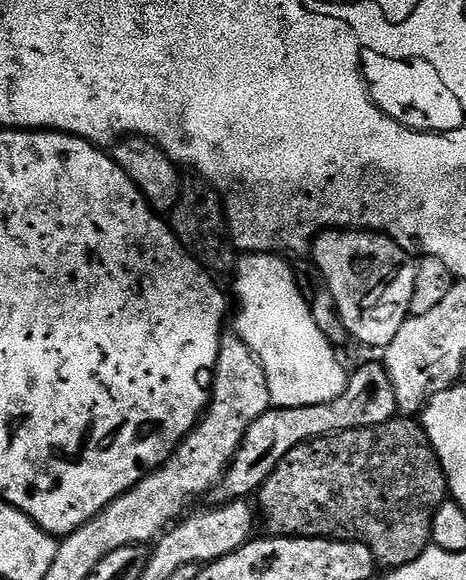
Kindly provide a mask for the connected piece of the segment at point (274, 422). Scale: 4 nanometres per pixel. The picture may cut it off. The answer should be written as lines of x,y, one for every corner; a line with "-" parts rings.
382,361
367,362
356,374
354,372
348,377
344,392
335,400
330,400
329,403
309,404
308,407
272,408
265,411
257,420
253,420
249,432
245,432
230,466
223,474
223,479
214,490
210,491
209,498
212,498
210,501
215,504
222,504
250,499
259,487
265,484
265,480
275,471
277,464
281,464
281,460
285,456
289,456
289,452
293,452
293,448
311,442
314,438
327,438
330,434
339,434
342,430
356,430
366,426
385,424
390,418
394,418
398,414
395,389
389,380
386,365

